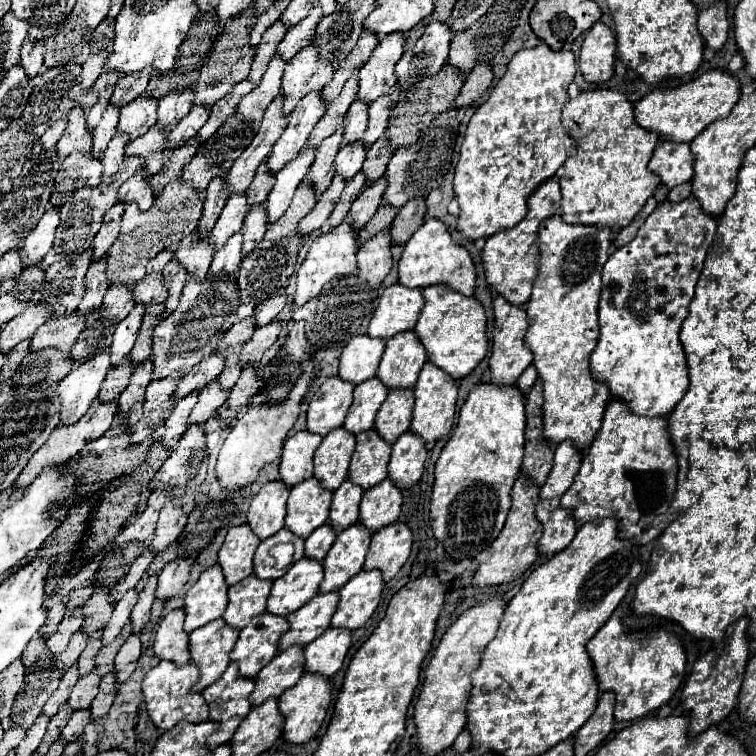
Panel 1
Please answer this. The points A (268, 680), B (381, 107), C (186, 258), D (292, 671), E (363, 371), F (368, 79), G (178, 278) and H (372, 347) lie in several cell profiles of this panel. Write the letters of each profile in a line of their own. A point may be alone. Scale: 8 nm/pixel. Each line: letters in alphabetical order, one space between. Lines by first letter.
A D
B
C
E H
F
G

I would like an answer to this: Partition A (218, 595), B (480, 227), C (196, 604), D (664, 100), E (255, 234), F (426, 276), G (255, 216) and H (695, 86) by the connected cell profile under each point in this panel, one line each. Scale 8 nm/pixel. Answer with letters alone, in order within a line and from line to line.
A C
B
D H
E G
F

